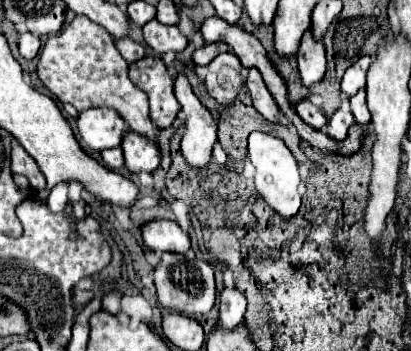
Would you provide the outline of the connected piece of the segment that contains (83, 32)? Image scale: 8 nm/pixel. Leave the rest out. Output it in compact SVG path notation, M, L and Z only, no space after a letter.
M76 16L64 30L46 40L38 62L38 78L60 102L70 102L78 112L86 108L112 108L130 128L154 140L146 94L128 78L128 64L112 36L86 16Z

